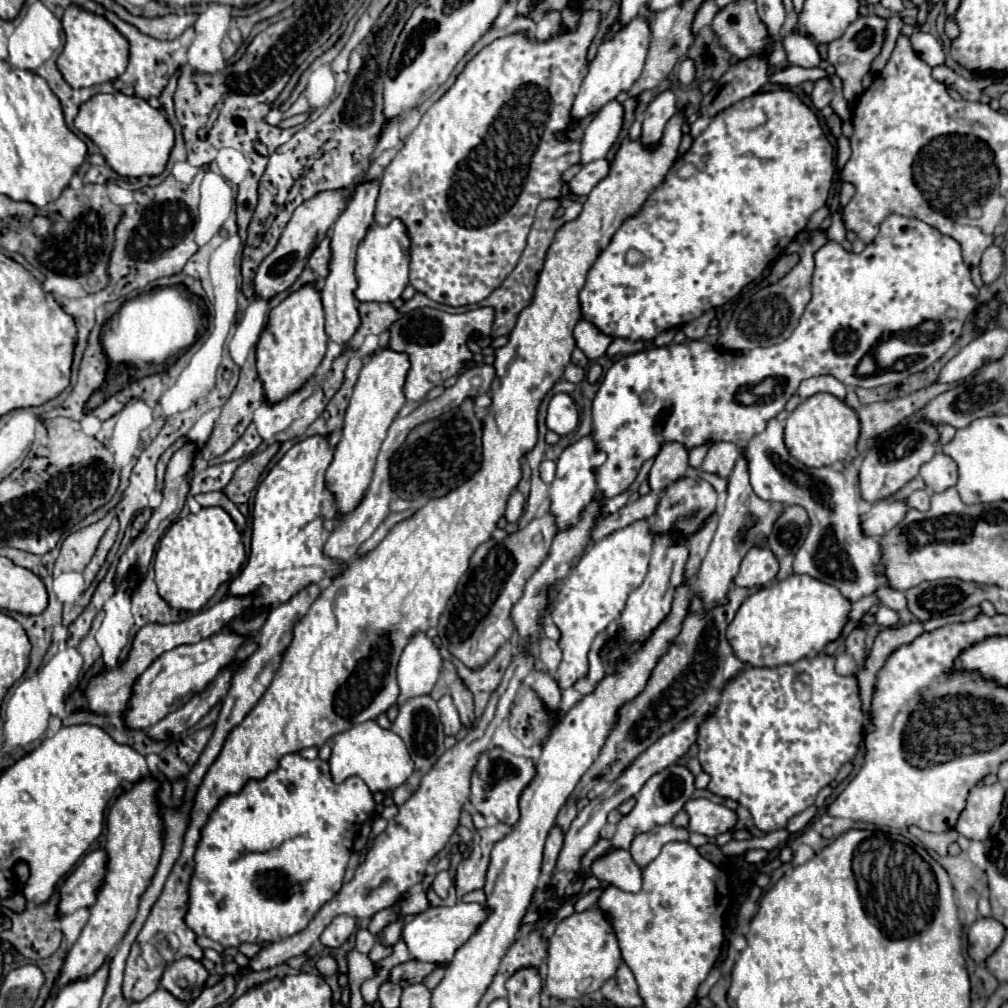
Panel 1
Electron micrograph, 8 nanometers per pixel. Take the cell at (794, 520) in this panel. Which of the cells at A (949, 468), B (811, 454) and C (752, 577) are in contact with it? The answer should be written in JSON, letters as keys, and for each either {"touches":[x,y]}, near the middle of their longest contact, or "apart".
{"A":"apart","B":"apart","C":{"touches":[772,552]}}

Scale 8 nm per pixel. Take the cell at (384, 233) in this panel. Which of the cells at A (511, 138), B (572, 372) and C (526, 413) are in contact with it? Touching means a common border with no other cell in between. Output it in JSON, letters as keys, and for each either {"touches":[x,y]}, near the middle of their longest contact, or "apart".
{"A":{"touches":[409,239]},"B":"apart","C":"apart"}

